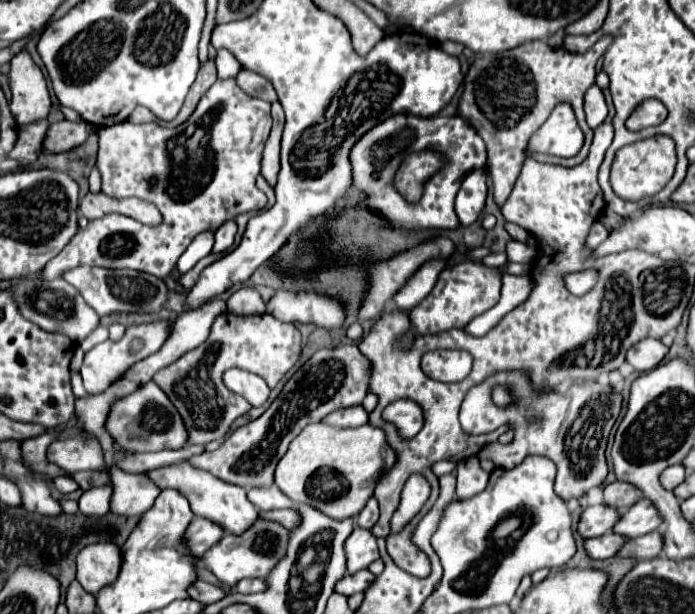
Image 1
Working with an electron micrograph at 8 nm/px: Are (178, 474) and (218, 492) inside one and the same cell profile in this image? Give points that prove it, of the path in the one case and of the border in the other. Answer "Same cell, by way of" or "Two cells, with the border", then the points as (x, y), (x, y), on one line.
Same cell, by way of (197, 486)

